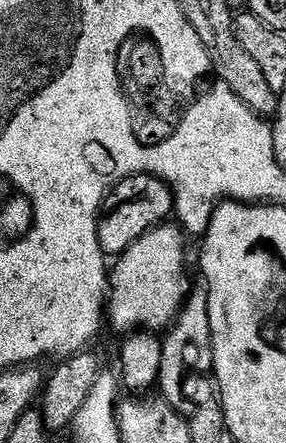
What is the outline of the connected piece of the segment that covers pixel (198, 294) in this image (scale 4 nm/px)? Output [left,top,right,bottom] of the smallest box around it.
[157,289,213,416]

